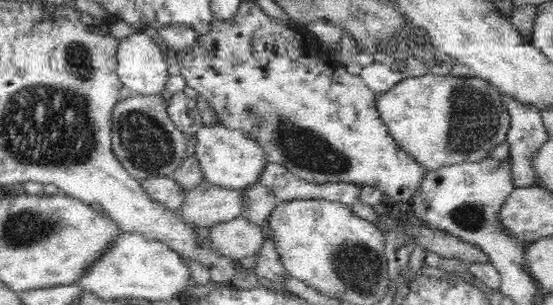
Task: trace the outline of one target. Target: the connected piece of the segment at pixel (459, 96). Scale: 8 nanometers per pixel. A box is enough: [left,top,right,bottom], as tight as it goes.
[378,72,511,171]

